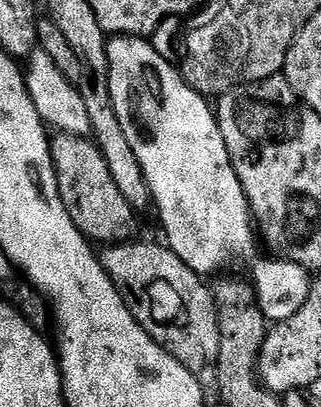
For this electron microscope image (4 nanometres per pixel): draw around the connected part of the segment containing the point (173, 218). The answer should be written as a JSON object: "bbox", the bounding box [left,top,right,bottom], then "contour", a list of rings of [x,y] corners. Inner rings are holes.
{"bbox":[106,36,260,278],"contour":[[[116,36],[107,43],[106,49],[108,50],[108,66],[110,67],[112,104],[116,106],[116,118],[120,118],[120,126],[124,126],[124,135],[128,138],[128,146],[132,146],[132,150],[140,162],[142,173],[150,187],[153,207],[155,209],[158,207],[158,216],[162,219],[163,230],[166,231],[165,243],[192,271],[197,272],[203,278],[210,278],[213,272],[228,267],[233,260],[252,259],[258,252],[258,244],[260,248],[260,240],[256,235],[254,218],[250,215],[250,203],[246,200],[242,183],[238,177],[238,168],[235,161],[230,159],[230,145],[227,133],[218,125],[218,118],[211,101],[203,96],[201,92],[196,91],[182,77],[181,71],[173,63],[161,57],[149,39],[140,36]]]}

